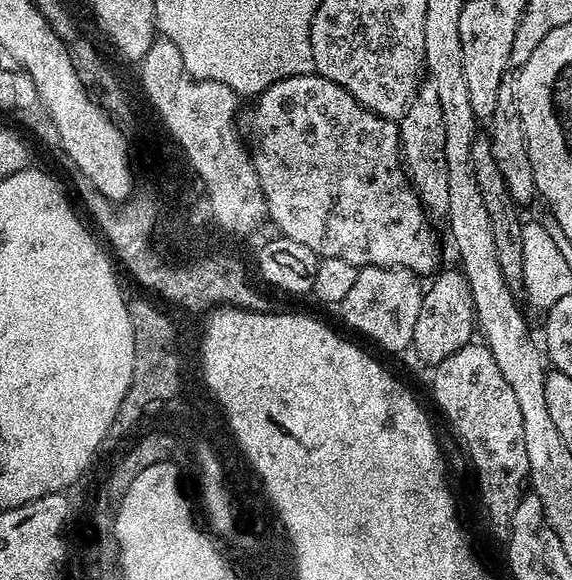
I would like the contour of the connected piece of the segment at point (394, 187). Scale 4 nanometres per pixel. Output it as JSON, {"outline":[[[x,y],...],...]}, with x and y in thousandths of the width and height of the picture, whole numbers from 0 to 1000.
{"outline":[[[556,126],[493,136],[474,147],[470,153],[458,157],[449,167],[449,174],[441,178],[446,179],[434,191],[430,186],[423,193],[421,212],[428,221],[430,238],[442,255],[442,272],[453,317],[456,319],[456,333],[467,348],[467,378],[472,383],[481,383],[481,391],[488,397],[483,400],[493,410],[526,416],[526,422],[533,422],[538,429],[547,429],[551,440],[568,447],[596,443],[596,450],[610,450],[610,457],[624,462],[705,460],[708,466],[724,469],[733,478],[741,478],[755,466],[753,474],[769,459],[769,455],[766,457],[767,419],[760,414],[759,395],[753,393],[755,379],[747,366],[740,362],[740,348],[733,345],[733,334],[726,331],[726,324],[719,319],[719,310],[712,305],[712,290],[698,250],[696,210],[675,205],[645,188],[638,188],[608,157],[596,153],[596,147],[589,147],[589,140],[575,140],[566,129]]]}

